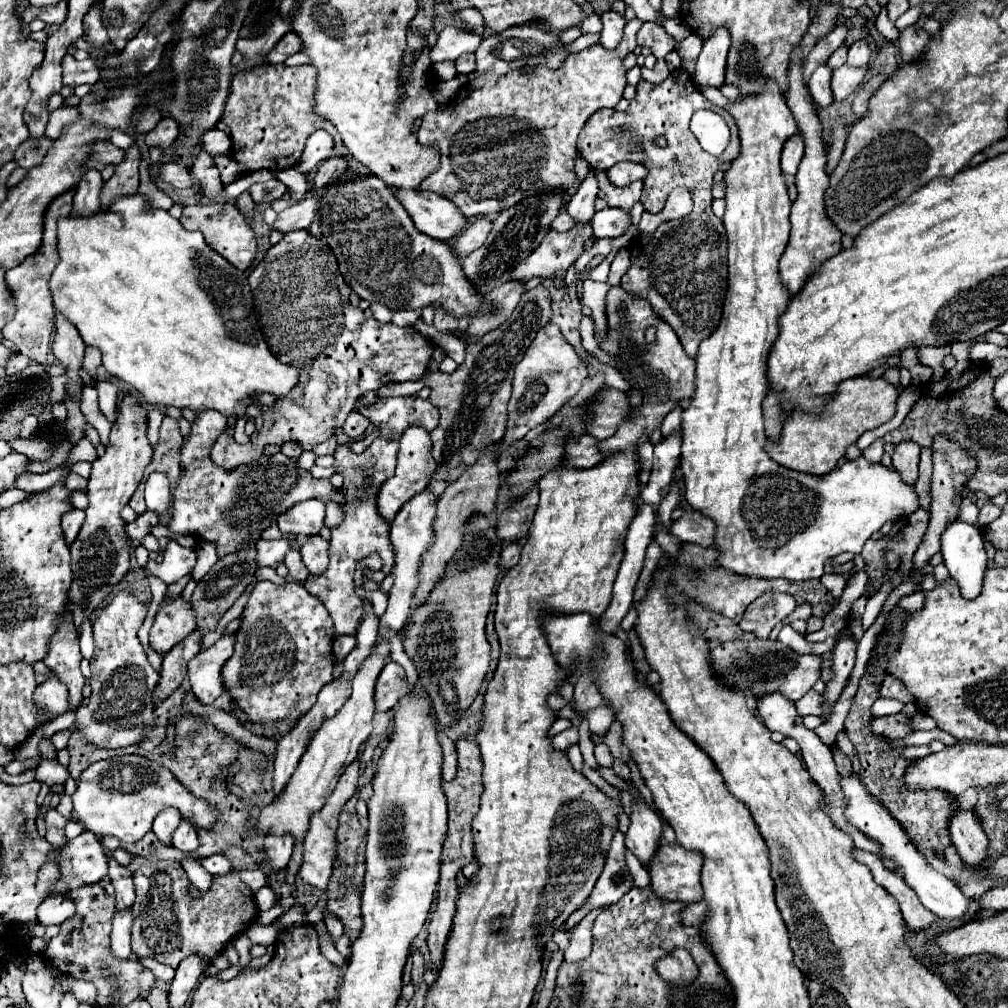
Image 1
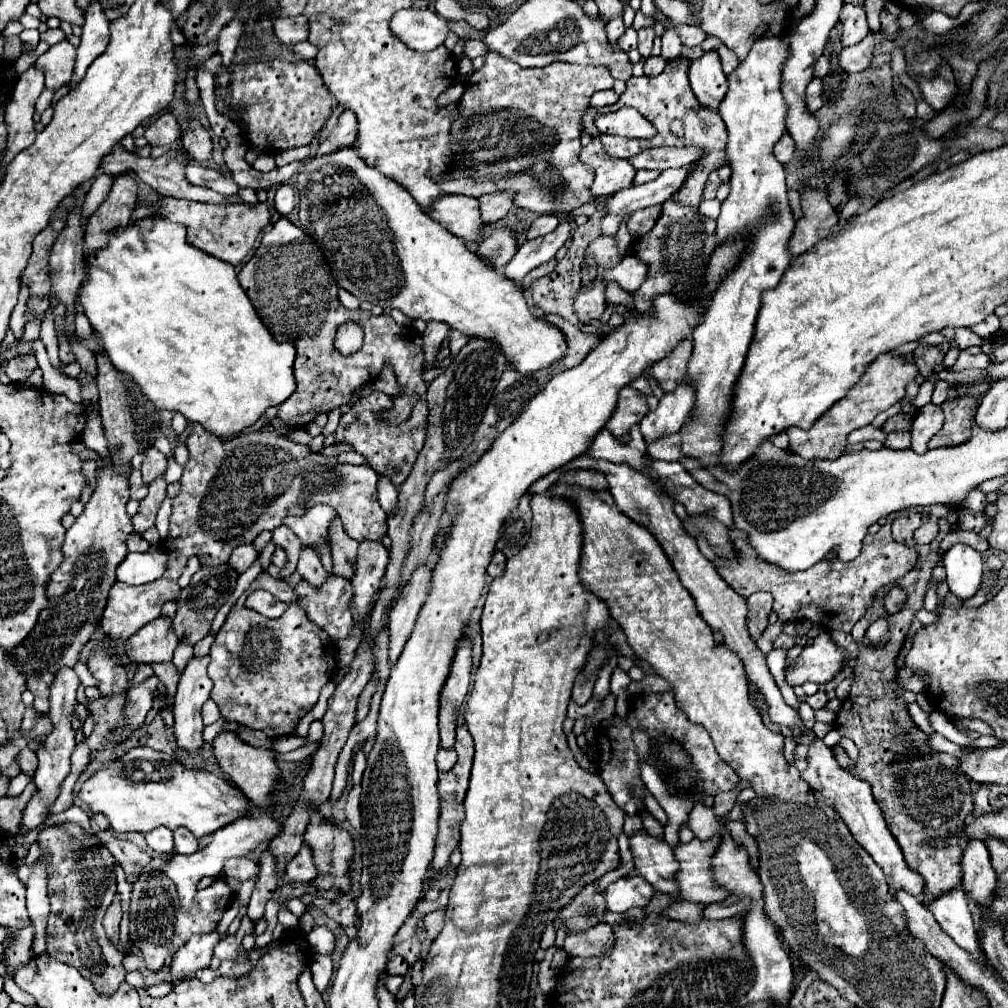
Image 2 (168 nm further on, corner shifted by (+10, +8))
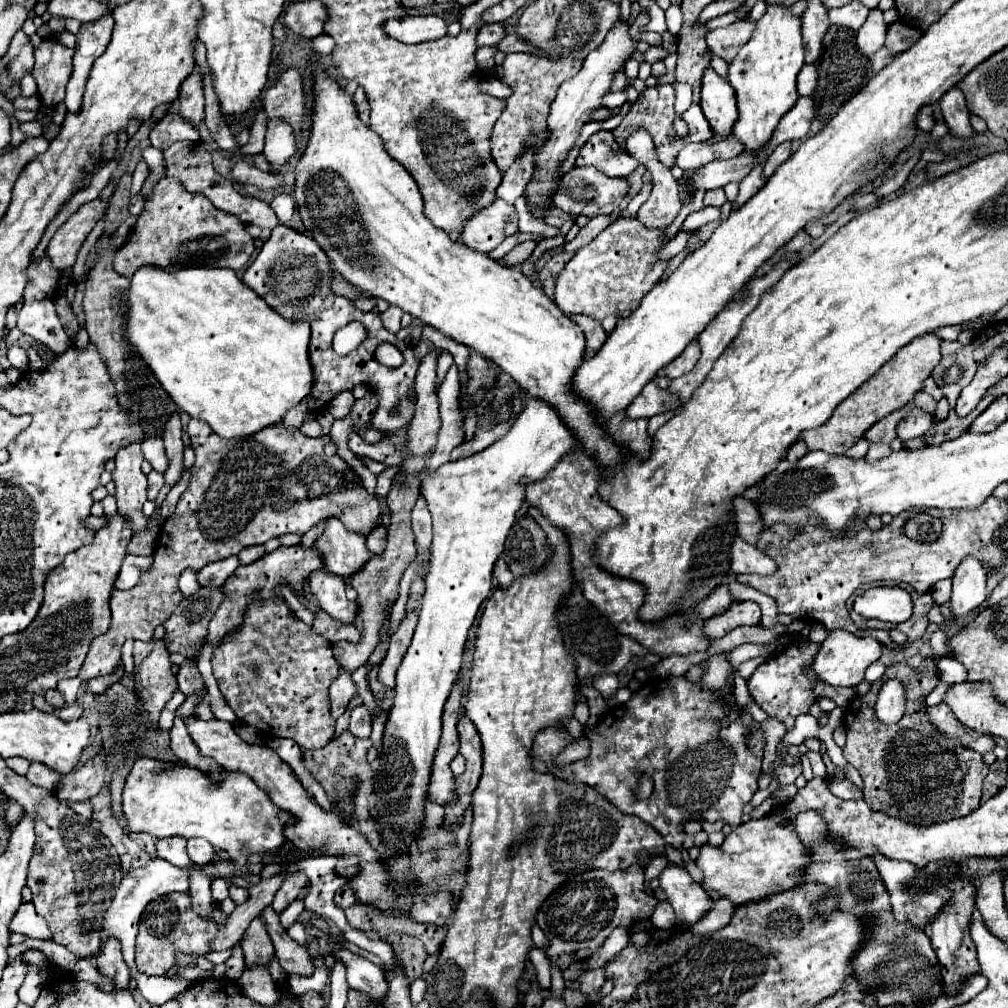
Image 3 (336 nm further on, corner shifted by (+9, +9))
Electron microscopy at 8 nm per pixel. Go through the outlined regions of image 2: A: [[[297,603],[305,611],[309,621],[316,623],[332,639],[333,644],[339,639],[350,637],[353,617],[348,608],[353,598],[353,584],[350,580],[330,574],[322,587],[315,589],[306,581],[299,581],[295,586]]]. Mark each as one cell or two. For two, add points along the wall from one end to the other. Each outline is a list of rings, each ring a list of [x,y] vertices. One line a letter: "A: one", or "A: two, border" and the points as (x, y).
A: one

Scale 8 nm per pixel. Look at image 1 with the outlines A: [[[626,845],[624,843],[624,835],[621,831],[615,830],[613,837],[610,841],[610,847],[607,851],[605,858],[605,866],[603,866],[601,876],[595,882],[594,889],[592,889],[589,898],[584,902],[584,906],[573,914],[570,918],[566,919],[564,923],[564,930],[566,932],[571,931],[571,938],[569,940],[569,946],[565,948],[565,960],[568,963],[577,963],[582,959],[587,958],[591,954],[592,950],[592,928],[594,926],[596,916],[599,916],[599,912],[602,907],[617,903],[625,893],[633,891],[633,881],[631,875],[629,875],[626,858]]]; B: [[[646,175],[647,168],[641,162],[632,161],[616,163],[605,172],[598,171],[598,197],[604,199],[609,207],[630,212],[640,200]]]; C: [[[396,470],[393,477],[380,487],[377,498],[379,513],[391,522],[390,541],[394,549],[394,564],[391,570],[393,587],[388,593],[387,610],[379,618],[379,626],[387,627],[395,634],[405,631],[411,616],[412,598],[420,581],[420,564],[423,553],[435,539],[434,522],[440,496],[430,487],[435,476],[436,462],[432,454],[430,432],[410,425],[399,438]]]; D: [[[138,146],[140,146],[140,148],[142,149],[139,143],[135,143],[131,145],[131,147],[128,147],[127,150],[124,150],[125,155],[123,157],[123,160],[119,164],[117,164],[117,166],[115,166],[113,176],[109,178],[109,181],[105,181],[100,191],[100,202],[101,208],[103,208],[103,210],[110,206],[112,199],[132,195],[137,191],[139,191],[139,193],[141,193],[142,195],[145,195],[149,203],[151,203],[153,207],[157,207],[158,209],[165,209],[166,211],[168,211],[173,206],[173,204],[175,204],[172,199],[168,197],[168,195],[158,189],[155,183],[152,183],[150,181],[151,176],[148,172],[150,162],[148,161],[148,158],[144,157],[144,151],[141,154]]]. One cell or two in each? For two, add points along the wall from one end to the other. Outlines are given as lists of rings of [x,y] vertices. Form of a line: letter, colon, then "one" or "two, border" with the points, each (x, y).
A: two, border (600, 909), (591, 909), (571, 931)
B: two, border (604, 172), (606, 178), (616, 186), (622, 186), (633, 180), (642, 180)
C: two, border (429, 485), (411, 497), (397, 511), (391, 522)
D: two, border (143, 156), (138, 163), (139, 183), (136, 188), (138, 190)

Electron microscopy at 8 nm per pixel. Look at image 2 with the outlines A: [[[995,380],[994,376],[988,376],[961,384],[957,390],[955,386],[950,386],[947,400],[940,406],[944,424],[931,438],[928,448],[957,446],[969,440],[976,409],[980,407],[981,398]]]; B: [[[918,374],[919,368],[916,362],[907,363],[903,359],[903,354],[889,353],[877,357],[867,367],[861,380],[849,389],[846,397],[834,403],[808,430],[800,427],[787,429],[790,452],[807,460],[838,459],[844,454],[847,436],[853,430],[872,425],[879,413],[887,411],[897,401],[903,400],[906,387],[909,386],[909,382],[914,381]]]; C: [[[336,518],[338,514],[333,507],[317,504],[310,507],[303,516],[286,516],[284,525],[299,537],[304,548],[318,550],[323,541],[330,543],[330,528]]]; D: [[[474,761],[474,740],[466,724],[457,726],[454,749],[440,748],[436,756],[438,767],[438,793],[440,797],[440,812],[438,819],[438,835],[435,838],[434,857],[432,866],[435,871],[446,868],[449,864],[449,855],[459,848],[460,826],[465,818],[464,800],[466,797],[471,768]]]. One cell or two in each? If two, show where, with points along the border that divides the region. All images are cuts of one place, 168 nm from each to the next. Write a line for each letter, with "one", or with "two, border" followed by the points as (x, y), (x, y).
A: one
B: one
C: one
D: two, border (453, 750), (456, 752), (456, 762), (449, 770), (438, 772)

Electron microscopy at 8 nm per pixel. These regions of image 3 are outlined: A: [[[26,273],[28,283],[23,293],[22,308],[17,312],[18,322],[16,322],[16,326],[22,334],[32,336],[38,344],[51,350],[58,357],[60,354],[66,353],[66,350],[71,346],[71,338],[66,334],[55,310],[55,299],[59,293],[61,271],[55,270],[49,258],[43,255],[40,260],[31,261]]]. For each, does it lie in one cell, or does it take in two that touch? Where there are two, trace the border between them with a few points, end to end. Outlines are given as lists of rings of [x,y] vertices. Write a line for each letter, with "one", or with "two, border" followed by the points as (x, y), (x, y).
A: one

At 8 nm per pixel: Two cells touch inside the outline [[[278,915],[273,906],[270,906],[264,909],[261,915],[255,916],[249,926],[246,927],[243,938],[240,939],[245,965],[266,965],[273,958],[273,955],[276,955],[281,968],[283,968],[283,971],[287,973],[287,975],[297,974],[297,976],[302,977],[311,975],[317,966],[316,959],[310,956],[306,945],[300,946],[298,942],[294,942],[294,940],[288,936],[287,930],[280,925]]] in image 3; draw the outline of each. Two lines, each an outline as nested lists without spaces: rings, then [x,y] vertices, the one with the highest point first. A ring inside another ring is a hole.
[[[273,906],[268,907],[261,913],[266,923],[267,932],[272,939],[275,955],[279,964],[287,975],[297,974],[297,976],[307,977],[314,973],[317,961],[308,953],[306,945],[294,942],[288,936],[280,924],[279,914],[275,912]]]
[[[262,915],[255,916],[240,939],[245,965],[266,965],[275,955],[272,939]]]

